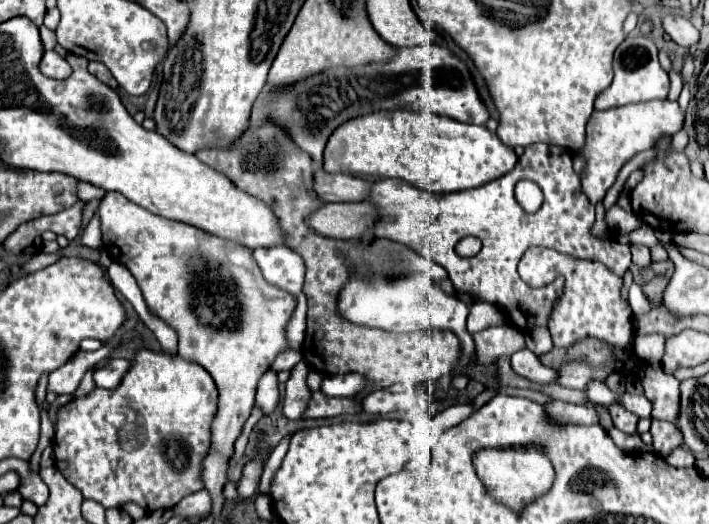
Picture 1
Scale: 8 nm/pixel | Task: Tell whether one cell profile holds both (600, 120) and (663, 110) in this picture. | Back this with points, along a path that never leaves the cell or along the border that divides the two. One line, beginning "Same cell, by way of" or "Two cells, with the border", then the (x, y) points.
Same cell, by way of (611, 131)

